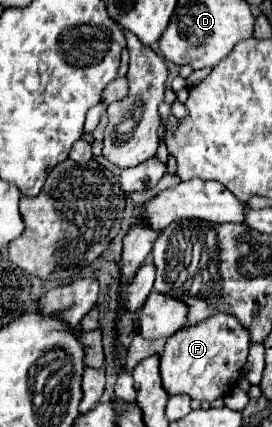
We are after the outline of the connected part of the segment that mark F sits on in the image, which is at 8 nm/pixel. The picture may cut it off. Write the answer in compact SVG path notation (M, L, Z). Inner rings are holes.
M215 314L197 326L181 328L167 338L165 350L159 356L161 380L169 396L187 394L199 402L213 402L225 396L243 374L249 354L249 332L235 320L235 316Z

